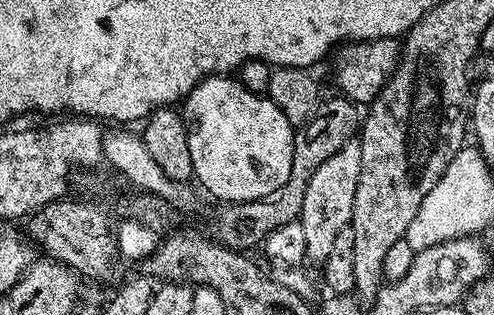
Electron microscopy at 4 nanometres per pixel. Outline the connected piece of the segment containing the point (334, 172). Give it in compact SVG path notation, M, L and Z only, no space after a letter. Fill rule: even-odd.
M359 141L347 142L306 184L306 196L302 200L299 222L306 236L307 261L323 264L326 256L334 249L334 240L338 240L340 230L349 229L354 208L354 192L358 192L358 176L362 172L362 148Z

